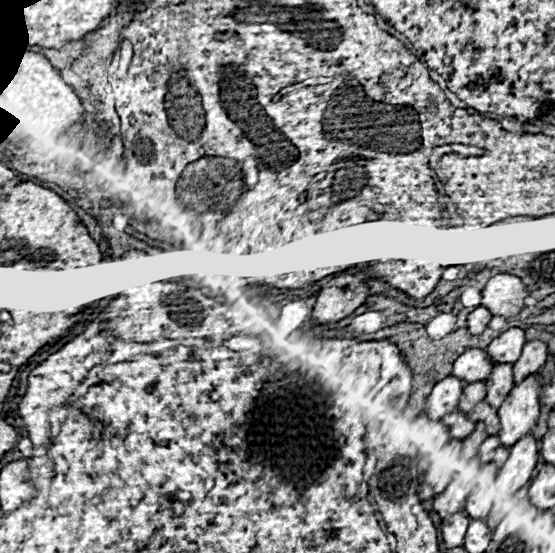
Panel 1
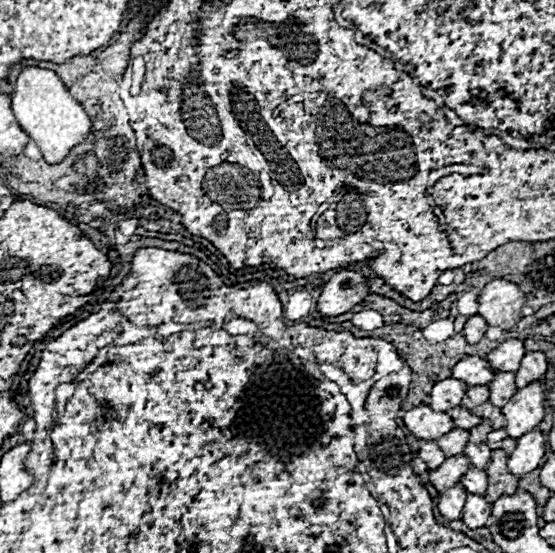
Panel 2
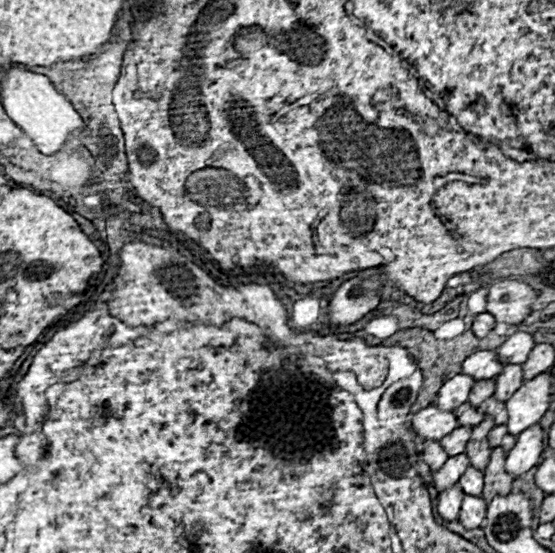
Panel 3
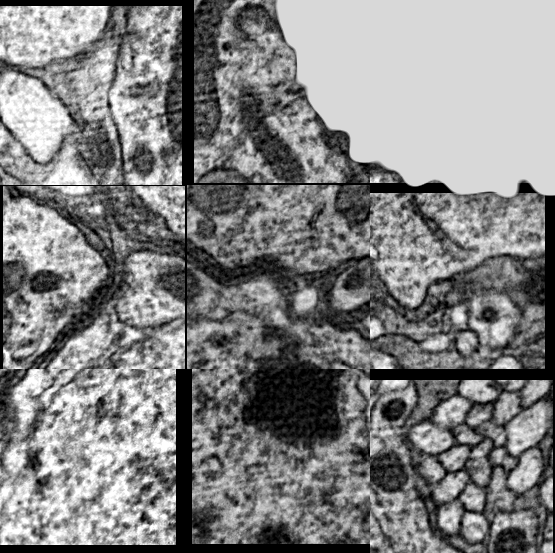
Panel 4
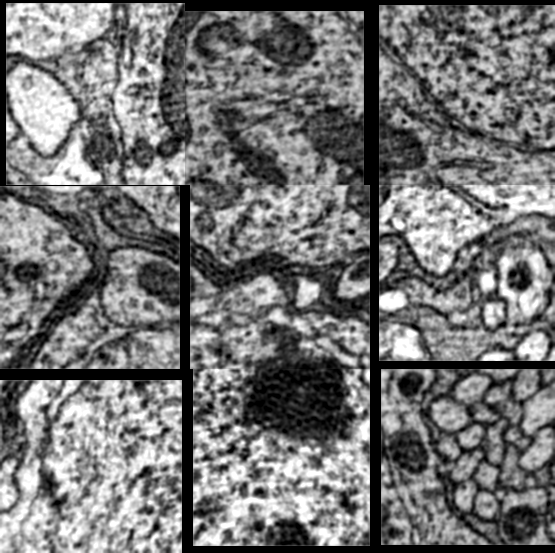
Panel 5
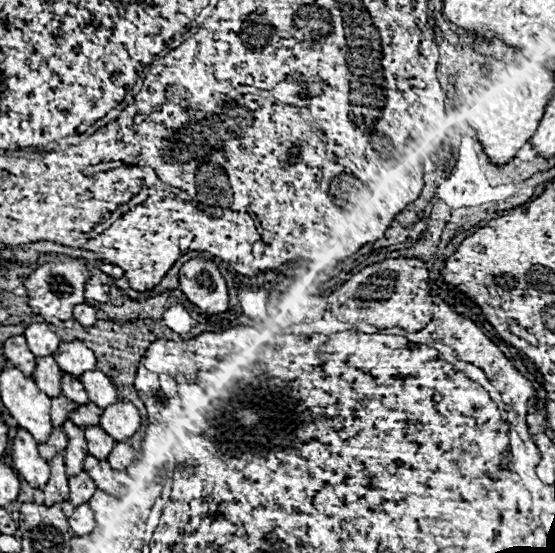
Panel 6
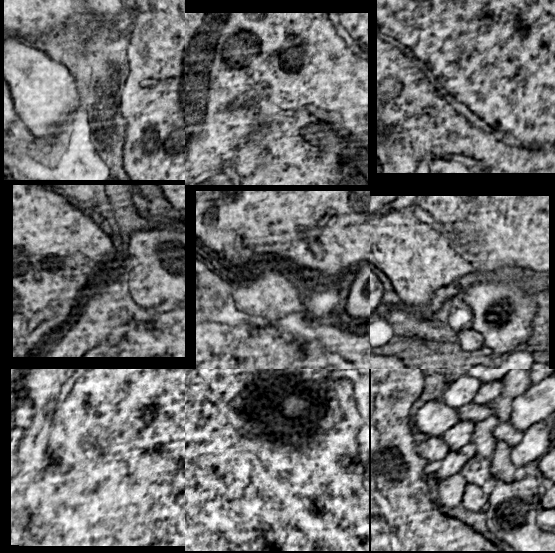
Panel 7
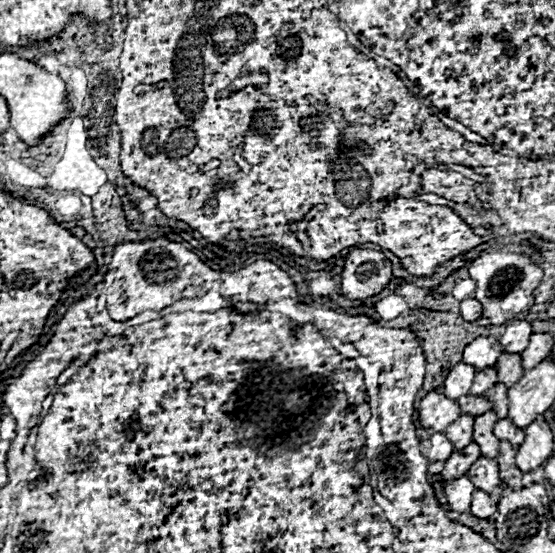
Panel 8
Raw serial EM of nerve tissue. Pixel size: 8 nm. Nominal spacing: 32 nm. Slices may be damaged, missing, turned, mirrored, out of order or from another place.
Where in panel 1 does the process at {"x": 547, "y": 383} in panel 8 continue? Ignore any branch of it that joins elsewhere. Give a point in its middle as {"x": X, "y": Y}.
{"x": 519, "y": 414}

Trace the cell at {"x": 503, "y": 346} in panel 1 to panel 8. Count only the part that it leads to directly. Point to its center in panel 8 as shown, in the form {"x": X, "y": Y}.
{"x": 517, "y": 336}

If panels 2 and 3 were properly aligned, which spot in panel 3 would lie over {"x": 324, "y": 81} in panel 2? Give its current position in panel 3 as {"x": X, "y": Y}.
{"x": 334, "y": 81}

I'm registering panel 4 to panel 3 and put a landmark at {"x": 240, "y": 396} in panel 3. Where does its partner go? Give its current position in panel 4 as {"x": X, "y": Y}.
{"x": 247, "y": 377}

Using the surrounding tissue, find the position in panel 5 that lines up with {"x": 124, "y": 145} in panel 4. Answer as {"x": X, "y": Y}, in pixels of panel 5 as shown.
{"x": 126, "y": 142}

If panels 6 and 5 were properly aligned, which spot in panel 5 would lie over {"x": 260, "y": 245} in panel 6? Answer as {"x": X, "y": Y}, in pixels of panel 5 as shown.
{"x": 313, "y": 238}

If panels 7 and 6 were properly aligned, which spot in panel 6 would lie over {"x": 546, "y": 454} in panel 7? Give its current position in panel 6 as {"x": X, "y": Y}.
{"x": 13, "y": 471}

